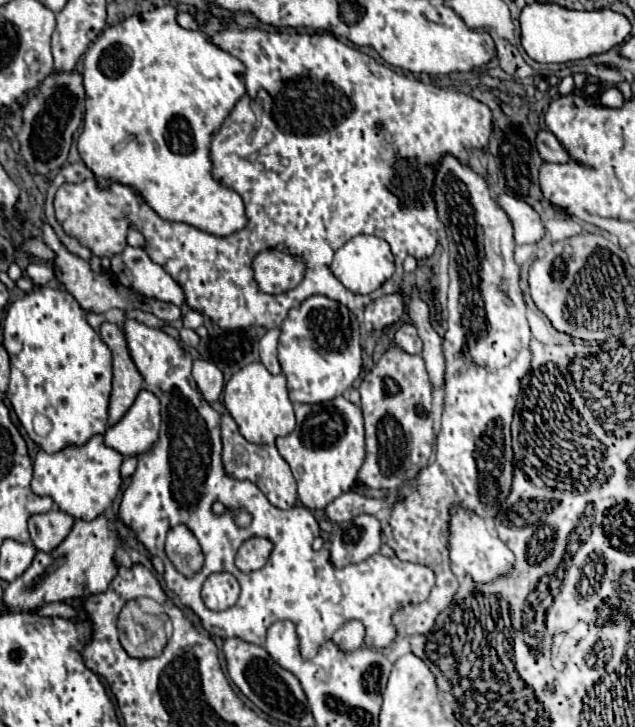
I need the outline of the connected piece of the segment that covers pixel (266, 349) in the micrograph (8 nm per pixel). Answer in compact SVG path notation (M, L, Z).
M273 328L269 330L261 342L259 342L259 352L261 352L261 364L271 372L271 374L281 374L281 366L277 360L277 340L279 340L279 330Z

